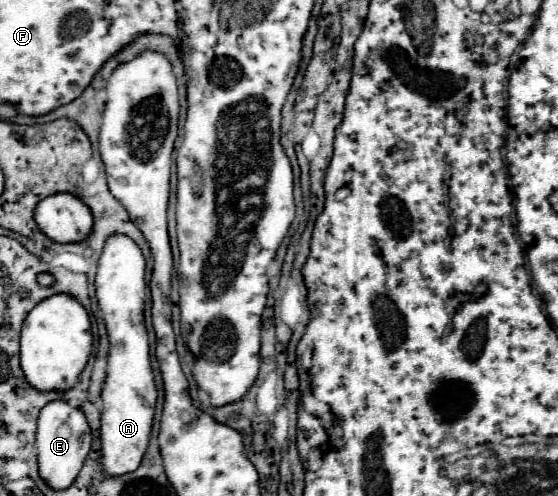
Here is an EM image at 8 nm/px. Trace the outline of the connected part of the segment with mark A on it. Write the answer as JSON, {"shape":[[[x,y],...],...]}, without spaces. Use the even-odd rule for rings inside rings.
{"shape":[[[114,233],[106,239],[104,251],[98,261],[96,273],[96,297],[102,309],[102,317],[108,329],[110,339],[110,355],[108,355],[108,375],[102,389],[102,469],[108,477],[124,475],[134,471],[142,455],[146,453],[152,419],[154,419],[154,403],[156,403],[156,385],[150,367],[150,351],[148,351],[148,333],[144,327],[144,281],[146,261],[140,247],[126,235]],[[120,371],[130,371],[130,383],[124,383],[124,375]]]}

